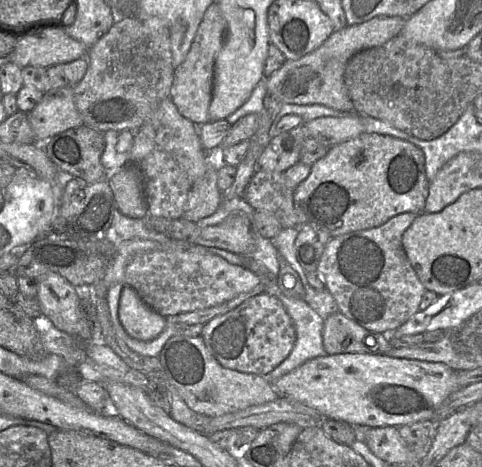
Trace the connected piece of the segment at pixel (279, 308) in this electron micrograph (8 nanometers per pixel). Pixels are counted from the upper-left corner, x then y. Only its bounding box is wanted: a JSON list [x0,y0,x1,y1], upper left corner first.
[200,293,296,377]

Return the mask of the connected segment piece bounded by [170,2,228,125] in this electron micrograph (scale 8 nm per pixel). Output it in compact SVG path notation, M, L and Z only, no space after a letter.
M213 2L205 11L184 62L174 69L170 98L178 111L196 125L210 121L209 106L213 94L215 60L228 36L228 24L219 5Z

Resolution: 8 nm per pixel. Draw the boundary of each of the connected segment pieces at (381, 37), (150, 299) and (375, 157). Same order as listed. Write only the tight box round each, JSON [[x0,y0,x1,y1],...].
[[267,16,406,111],[124,250,261,317],[294,132,429,238]]

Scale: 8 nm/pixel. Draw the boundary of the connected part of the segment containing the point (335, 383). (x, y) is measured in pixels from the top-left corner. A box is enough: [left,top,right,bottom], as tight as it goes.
[272,353,460,427]

